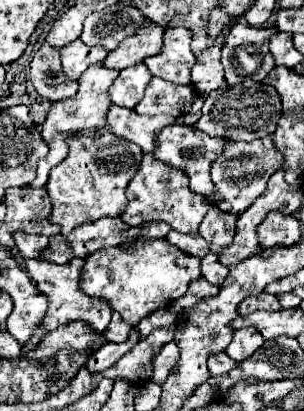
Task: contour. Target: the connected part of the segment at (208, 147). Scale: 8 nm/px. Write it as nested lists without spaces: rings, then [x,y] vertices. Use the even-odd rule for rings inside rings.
[[[172,124],[172,126],[166,126],[158,138],[156,138],[156,150],[154,150],[154,156],[174,168],[180,168],[188,174],[190,178],[190,190],[196,192],[196,194],[202,194],[206,198],[212,198],[216,194],[216,188],[210,180],[210,168],[212,164],[218,160],[218,156],[222,154],[224,146],[228,144],[226,138],[212,138],[208,134],[202,134],[186,124]]]

